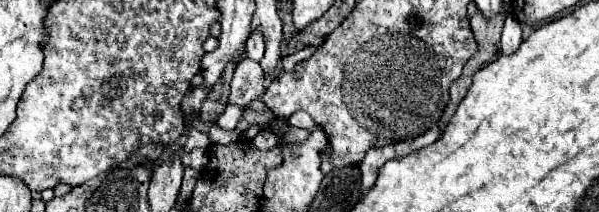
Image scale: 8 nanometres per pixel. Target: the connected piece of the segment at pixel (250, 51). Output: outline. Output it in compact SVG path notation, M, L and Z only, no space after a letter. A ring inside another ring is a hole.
M253 33L253 35L247 39L245 47L247 47L247 57L249 57L249 59L253 59L253 61L257 61L257 63L263 59L263 53L265 53L265 39L263 39L263 35Z

